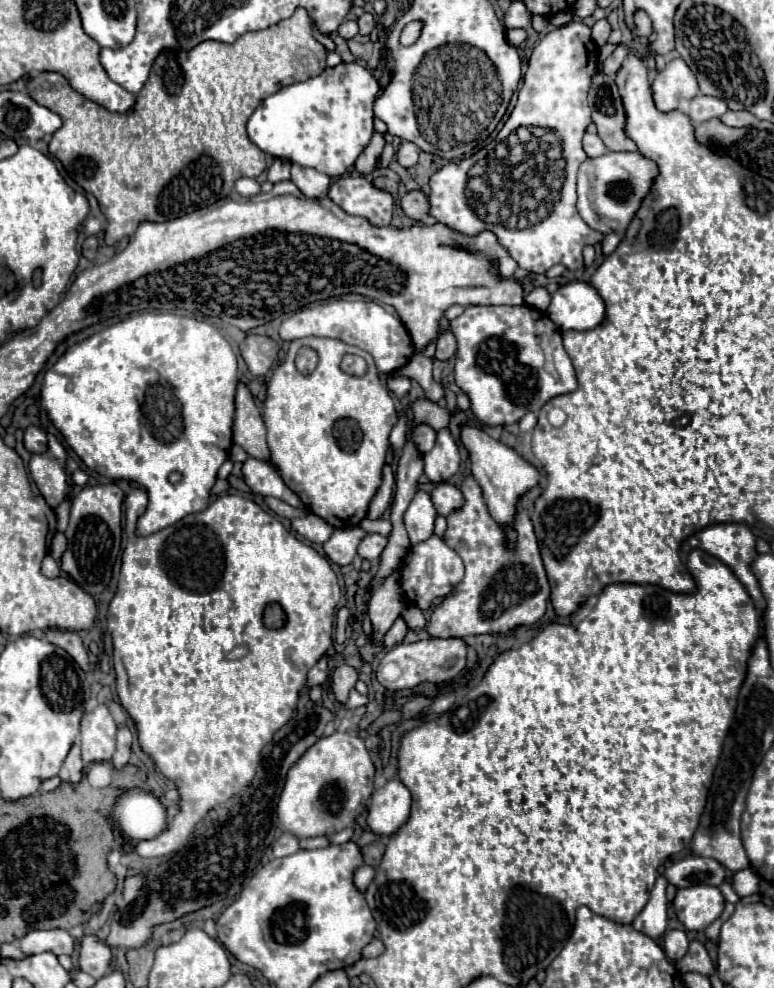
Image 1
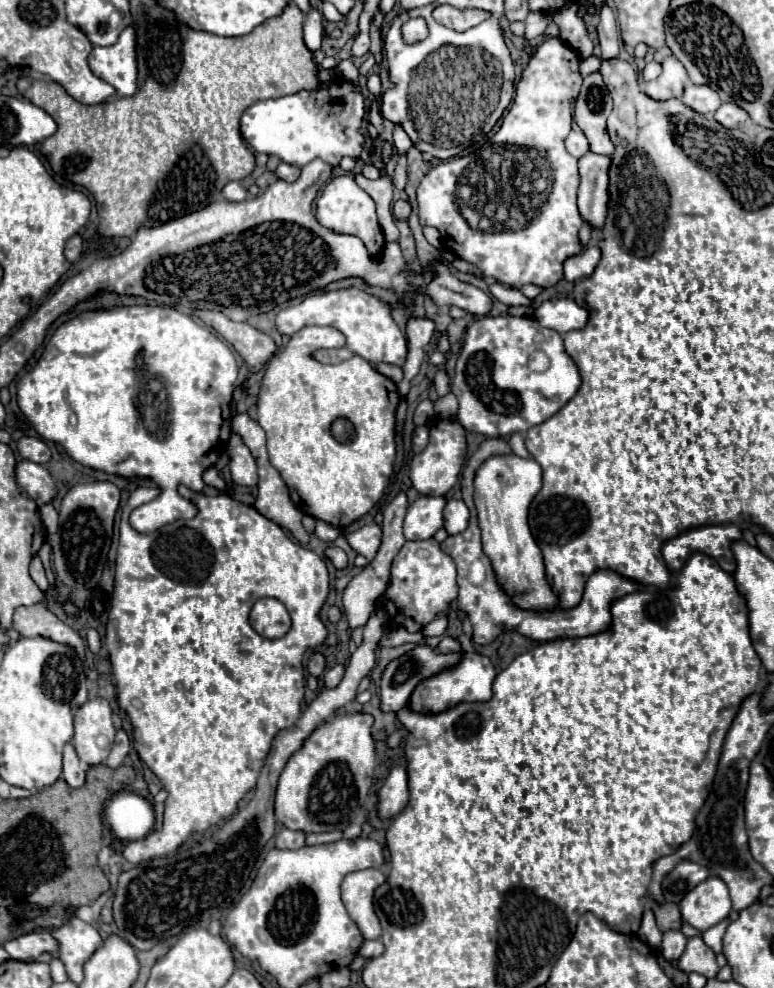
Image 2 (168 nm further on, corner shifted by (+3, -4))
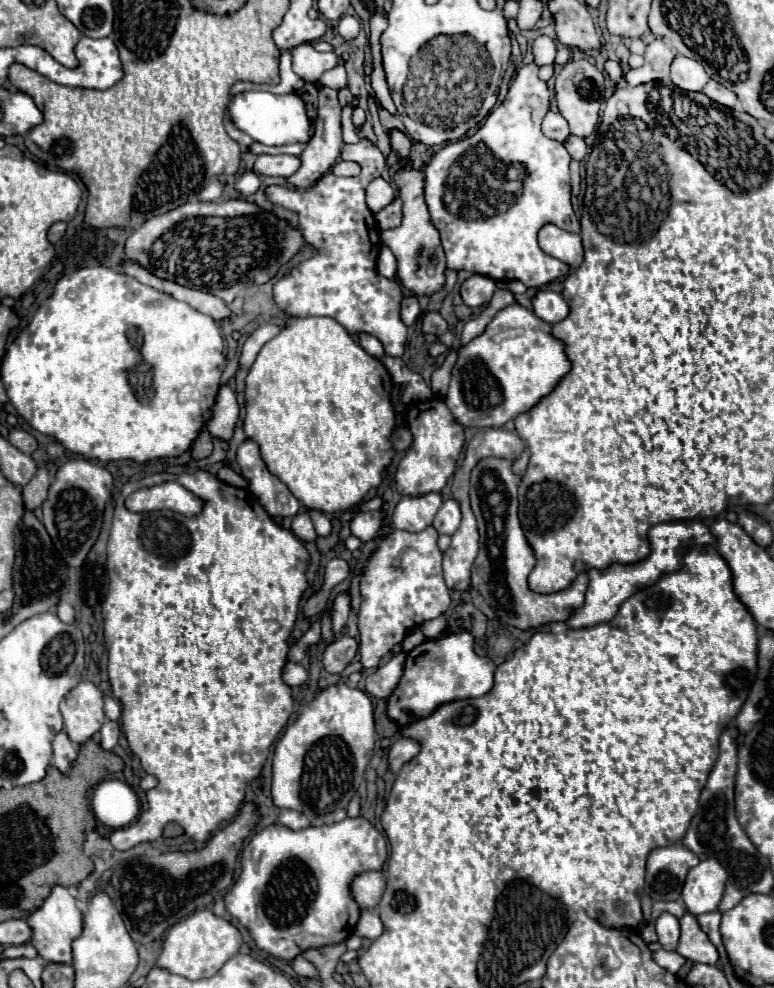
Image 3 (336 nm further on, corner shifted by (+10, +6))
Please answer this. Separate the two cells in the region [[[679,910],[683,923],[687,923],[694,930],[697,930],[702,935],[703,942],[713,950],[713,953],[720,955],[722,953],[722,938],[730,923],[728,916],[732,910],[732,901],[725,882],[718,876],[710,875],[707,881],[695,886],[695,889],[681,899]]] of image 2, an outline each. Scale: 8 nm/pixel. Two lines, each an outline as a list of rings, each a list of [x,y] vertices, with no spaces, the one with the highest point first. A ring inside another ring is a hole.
[[[710,875],[681,899],[679,910],[683,923],[701,934],[728,919],[732,910],[729,889],[721,878]]]
[[[729,919],[722,920],[719,924],[701,933],[703,942],[713,950],[715,955],[722,953],[722,938],[729,923]]]

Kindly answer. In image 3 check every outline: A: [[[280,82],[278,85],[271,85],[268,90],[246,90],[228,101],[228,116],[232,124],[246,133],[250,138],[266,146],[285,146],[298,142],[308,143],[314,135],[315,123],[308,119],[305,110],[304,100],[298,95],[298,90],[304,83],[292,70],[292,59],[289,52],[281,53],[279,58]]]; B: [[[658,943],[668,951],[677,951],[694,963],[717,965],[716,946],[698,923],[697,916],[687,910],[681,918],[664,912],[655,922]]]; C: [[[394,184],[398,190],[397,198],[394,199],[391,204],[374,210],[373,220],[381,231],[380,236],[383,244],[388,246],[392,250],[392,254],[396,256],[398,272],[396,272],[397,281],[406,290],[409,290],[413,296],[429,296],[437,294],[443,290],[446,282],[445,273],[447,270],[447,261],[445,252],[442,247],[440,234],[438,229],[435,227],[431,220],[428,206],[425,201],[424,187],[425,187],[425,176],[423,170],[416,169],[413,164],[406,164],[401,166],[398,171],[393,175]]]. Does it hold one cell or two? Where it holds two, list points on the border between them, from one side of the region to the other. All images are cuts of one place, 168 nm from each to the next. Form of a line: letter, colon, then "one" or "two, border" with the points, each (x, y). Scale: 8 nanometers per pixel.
A: two, border (270, 91), (275, 93), (296, 93)
B: two, border (679, 919), (680, 935), (675, 947), (676, 950)
C: two, border (398, 196), (402, 208), (401, 221), (395, 227), (381, 231)

